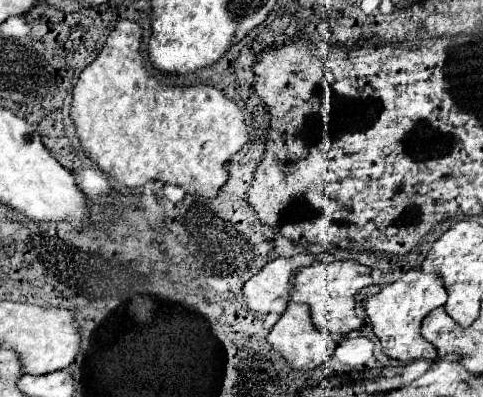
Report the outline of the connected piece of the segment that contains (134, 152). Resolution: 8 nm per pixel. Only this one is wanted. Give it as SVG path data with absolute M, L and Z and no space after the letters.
M119 21L95 61L81 71L71 105L81 147L105 173L125 187L141 187L149 179L161 179L163 183L181 185L187 193L215 197L227 181L225 163L249 139L243 109L211 83L165 85L155 75L147 77L141 37L143 29L135 21Z

